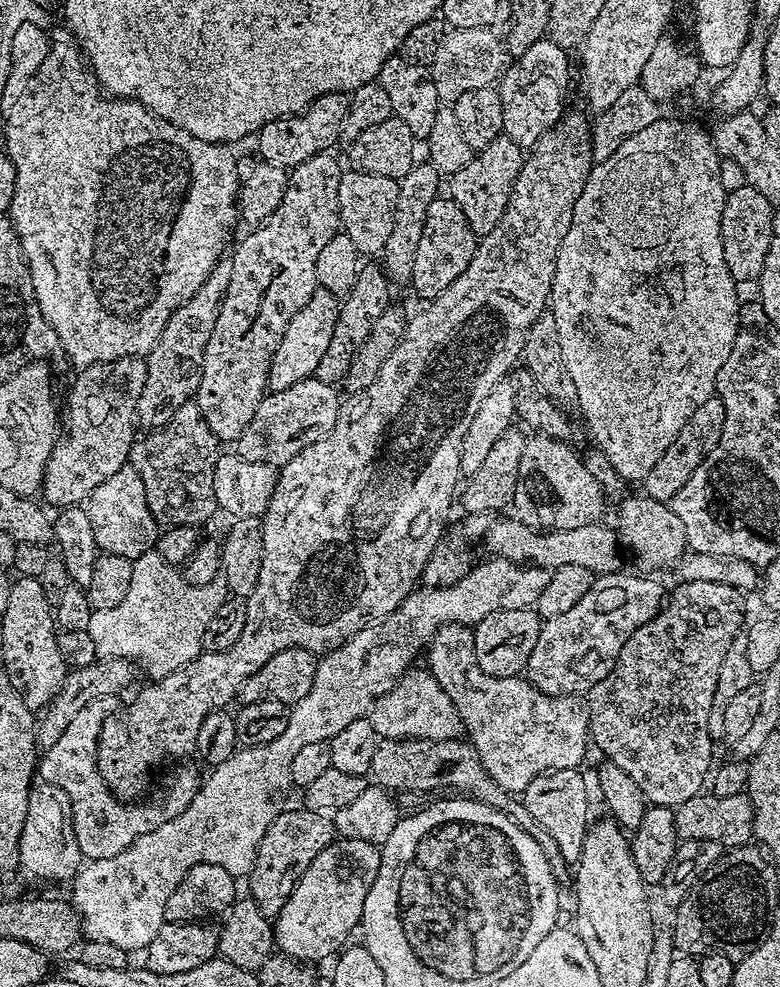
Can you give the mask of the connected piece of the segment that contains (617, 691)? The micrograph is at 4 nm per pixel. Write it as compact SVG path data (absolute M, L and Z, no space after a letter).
M689 580L677 583L677 585L673 592L671 589L670 599L663 605L659 615L650 622L646 622L646 626L638 626L638 630L634 630L634 634L630 634L626 646L622 646L622 650L610 670L610 674L606 674L606 678L602 678L602 682L598 682L586 693L588 734L594 748L604 755L603 759L607 763L618 766L618 770L626 770L626 774L630 774L630 778L634 778L634 783L638 785L638 790L642 790L649 805L671 809L684 804L690 798L701 795L703 788L700 787L703 784L705 787L706 781L709 779L710 769L713 767L712 748L704 743L710 739L708 719L710 718L710 706L714 702L714 690L718 686L718 669L722 666L722 658L726 658L726 650L730 650L730 642L734 642L734 638L746 624L746 621L744 622L746 596L739 588L718 582L690 582Z

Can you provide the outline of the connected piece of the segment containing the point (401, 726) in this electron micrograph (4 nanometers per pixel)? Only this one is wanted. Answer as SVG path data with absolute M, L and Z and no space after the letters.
M409 670L397 680L385 696L372 705L367 719L374 726L377 737L386 740L455 740L461 735L462 725L454 710L454 702L438 686L427 670Z

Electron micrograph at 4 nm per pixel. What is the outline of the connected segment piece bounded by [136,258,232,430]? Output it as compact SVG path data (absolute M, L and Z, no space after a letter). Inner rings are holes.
M222 258L206 278L206 282L183 306L179 307L162 330L155 346L146 357L146 382L136 403L136 422L141 429L159 430L182 410L193 403L198 386L202 382L202 362L206 342L214 334L214 322L218 322L218 310L230 286L232 261Z

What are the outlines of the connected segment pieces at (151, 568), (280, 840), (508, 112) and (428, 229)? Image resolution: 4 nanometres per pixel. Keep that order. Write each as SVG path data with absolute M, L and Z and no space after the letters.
M153 550L132 561L130 591L126 593L126 598L122 598L122 602L114 606L114 610L93 612L87 630L94 641L94 650L99 659L115 658L136 666L141 664L152 678L161 678L169 676L171 672L177 672L201 655L206 626L210 618L218 614L218 610L229 596L228 583L222 578L217 578L206 586L190 586L184 581L183 575L169 564L159 551Z
M303 806L292 808L289 812L277 811L266 834L262 834L258 854L246 877L247 895L260 907L263 916L274 918L280 913L296 888L296 883L302 878L302 874L306 874L310 862L314 862L314 858L318 858L318 854L322 854L322 850L326 850L326 846L330 846L335 839L336 827L332 825L331 815L309 812Z
M547 38L534 42L515 62L503 69L498 81L502 98L503 135L515 142L519 148L531 150L541 138L565 115L564 99L568 96L568 56Z
M438 198L426 210L426 222L422 226L422 238L418 241L418 250L414 253L414 274L410 285L421 296L421 301L435 300L442 290L446 290L452 282L468 266L476 253L478 238L474 230L470 230L470 222L466 222L466 214L458 210L451 198Z

